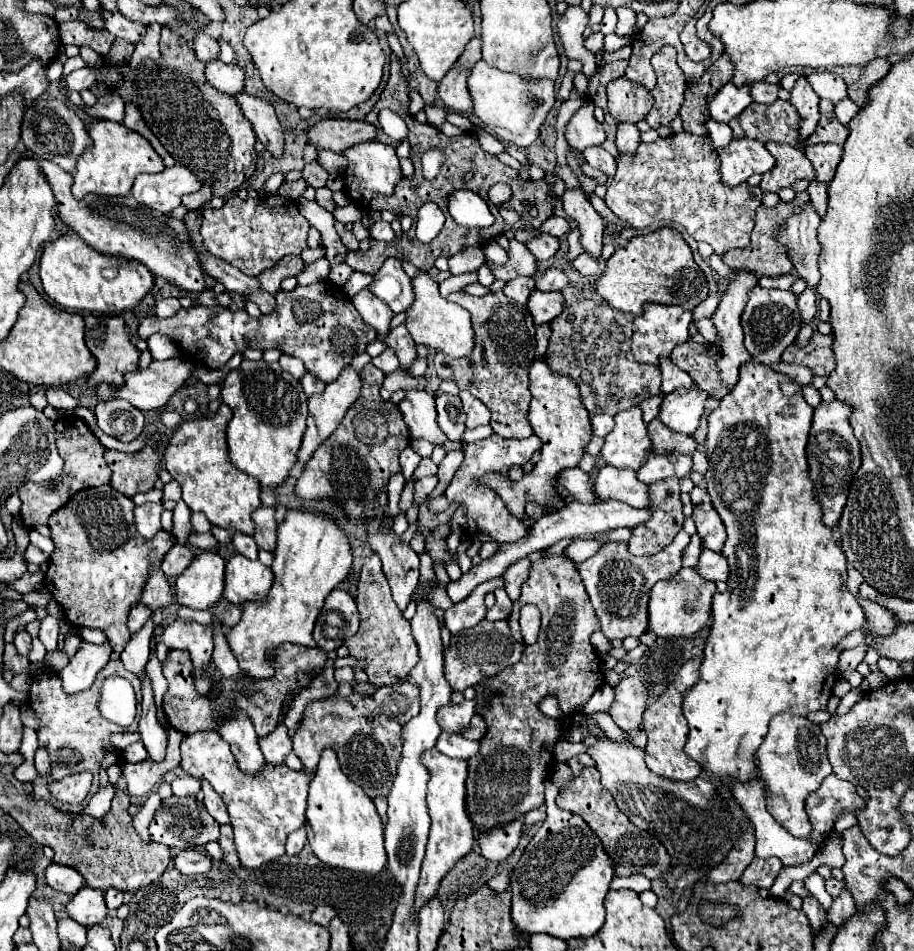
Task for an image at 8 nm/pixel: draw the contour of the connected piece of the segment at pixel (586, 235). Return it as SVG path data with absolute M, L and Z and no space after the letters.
M565 190L563 194L563 210L581 230L579 242L587 254L591 254L597 262L601 262L603 248L603 218L593 210L591 202L583 196L581 190Z

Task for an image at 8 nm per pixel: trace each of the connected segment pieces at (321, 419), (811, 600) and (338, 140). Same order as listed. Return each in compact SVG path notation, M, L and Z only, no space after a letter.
M345 368L345 370L339 374L339 378L337 378L335 382L327 384L327 388L325 388L323 394L309 398L307 430L305 430L305 434L303 434L303 442L301 442L301 448L299 448L299 454L297 454L297 466L303 468L303 466L311 460L313 452L337 430L337 426L339 426L339 422L343 420L347 408L357 400L359 392L361 392L361 378L359 378L359 372L355 372L353 368Z
M745 362L739 368L739 382L733 386L733 390L721 400L719 408L709 414L709 432L705 440L705 452L709 460L709 470L705 474L707 482L707 492L711 496L711 502L715 510L719 512L723 524L727 526L727 542L723 546L723 556L729 562L729 578L727 578L727 592L715 594L713 598L713 626L711 634L707 638L705 646L705 658L703 664L699 666L699 680L693 688L689 688L683 694L683 714L689 722L689 740L685 744L685 754L699 762L703 770L709 770L715 778L715 798L713 804L723 808L727 800L731 800L729 786L723 782L725 778L733 782L751 782L757 778L757 748L763 742L767 734L769 720L781 712L789 712L793 716L807 716L809 712L815 710L827 710L827 702L833 694L833 684L839 678L839 650L837 644L851 632L859 630L865 626L865 614L863 608L857 604L855 596L847 592L845 580L847 580L847 566L845 566L845 554L837 546L837 540L833 536L833 530L823 526L821 522L821 506L815 500L813 494L813 484L809 480L809 466L807 466L807 456L805 456L805 446L807 446L807 436L811 428L811 418L813 418L813 408L803 400L801 386L795 386L789 378L783 374L771 370L765 364L759 362Z
M327 118L307 132L307 144L331 152L343 152L345 148L367 140L375 140L375 126L361 120Z

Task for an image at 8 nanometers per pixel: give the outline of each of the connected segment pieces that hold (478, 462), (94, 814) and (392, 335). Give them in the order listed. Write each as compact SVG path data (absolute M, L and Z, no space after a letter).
M493 434L485 440L465 444L465 460L461 462L461 466L455 472L453 480L449 482L449 486L445 490L445 496L451 502L455 500L455 502L467 506L469 526L467 526L465 532L467 532L467 538L471 542L473 540L479 540L479 542L495 540L495 542L501 544L501 542L517 542L523 536L527 536L531 526L527 526L523 520L515 518L507 510L505 502L499 498L499 494L495 494L495 490L491 490L487 484L481 482L481 476L485 476L489 472L497 472L497 474L507 478L511 466L523 466L525 462L531 460L533 452L539 452L539 450L541 450L541 440L535 434L529 436L529 438L523 438L523 440L517 440L517 438L505 440L505 438L499 438L497 434Z
M113 784L101 786L101 788L97 790L97 794L89 800L89 804L87 804L79 814L91 816L91 818L103 818L103 814L109 812L109 806L111 806L113 796L115 796L115 788L113 788Z
M399 324L399 326L393 328L387 336L383 336L383 344L389 346L389 348L399 356L401 368L409 368L409 366L413 364L413 360L417 358L415 342L413 342L413 338L409 336L409 330L407 330L405 324Z

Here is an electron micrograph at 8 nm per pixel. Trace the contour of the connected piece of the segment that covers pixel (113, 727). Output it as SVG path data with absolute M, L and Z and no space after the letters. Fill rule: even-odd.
M109 660L107 666L101 670L96 676L93 686L85 692L79 694L65 694L62 688L62 682L57 674L43 672L39 678L33 678L31 682L31 690L29 690L29 708L33 710L35 718L39 720L39 730L37 730L37 738L39 738L39 746L45 746L51 758L51 772L49 774L39 774L33 780L33 798L43 798L47 800L51 806L59 808L59 810L67 810L73 812L73 806L69 804L61 804L59 800L53 800L53 796L47 792L49 782L53 780L61 780L63 776L71 776L71 774L79 774L79 772L91 772L97 774L99 768L107 768L111 764L119 762L119 754L115 752L115 748L109 744L109 734L111 732L137 732L138 724L142 712L142 688L140 680L132 673L126 670L121 664L121 660ZM107 676L121 676L131 681L135 690L137 699L137 715L129 728L123 729L116 724L107 722L99 710L97 710L97 698L99 698L99 690L103 684L103 678Z

